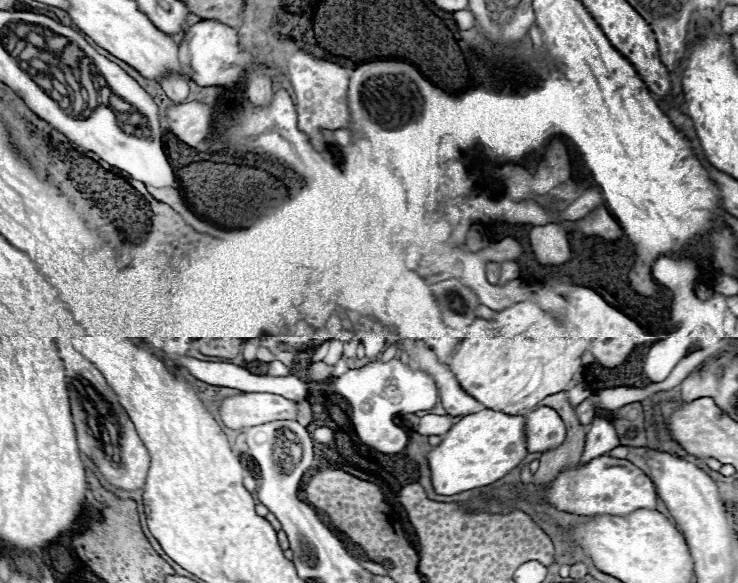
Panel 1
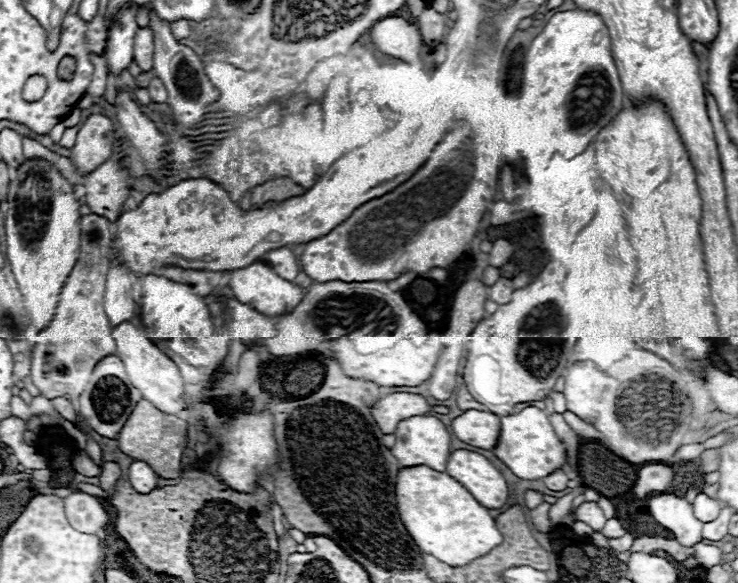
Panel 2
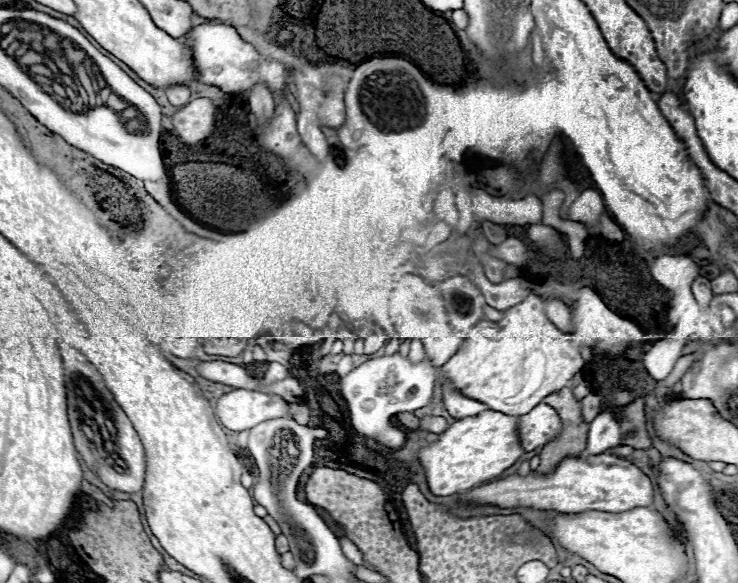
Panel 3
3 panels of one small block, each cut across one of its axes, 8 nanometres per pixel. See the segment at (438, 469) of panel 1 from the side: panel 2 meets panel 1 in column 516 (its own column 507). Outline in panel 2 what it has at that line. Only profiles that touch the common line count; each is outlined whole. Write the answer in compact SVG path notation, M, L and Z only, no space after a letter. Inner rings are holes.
M534 406L524 408L518 414L502 416L502 432L498 446L494 448L494 454L518 476L524 480L542 480L544 476L552 474L554 470L564 468L566 464L566 446L556 436L548 416L544 410L538 410Z

